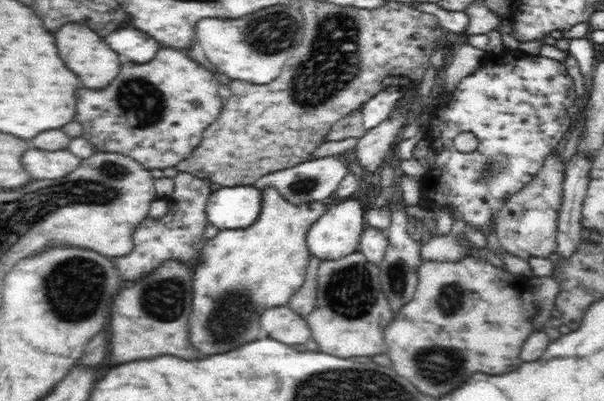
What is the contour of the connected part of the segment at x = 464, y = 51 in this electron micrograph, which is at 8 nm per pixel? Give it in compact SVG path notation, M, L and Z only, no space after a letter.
M465 34L465 39L460 47L455 47L452 62L444 69L444 83L442 90L444 92L452 92L455 84L458 84L465 76L470 76L480 66L480 61L486 56L486 52L470 45L466 41L468 34Z

